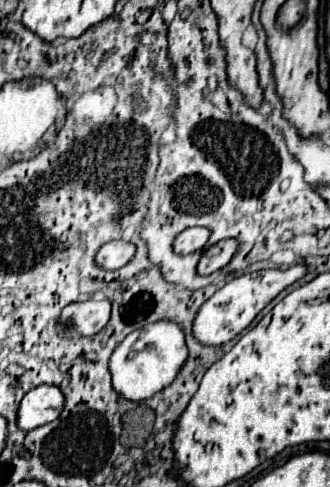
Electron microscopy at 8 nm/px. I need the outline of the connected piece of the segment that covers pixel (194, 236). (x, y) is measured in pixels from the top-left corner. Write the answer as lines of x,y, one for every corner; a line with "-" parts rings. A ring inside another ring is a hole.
187,228
181,232
175,240
175,252
177,254
191,254
195,250
201,250
209,240
209,228

